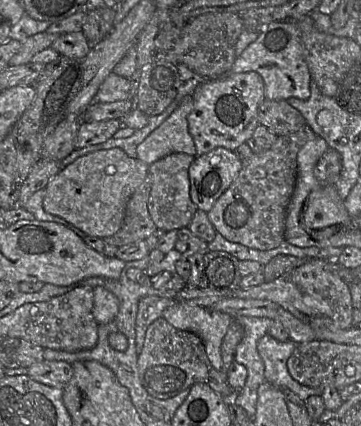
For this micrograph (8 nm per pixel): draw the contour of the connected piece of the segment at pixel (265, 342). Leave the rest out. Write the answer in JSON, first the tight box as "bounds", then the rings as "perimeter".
{"bounds":[257,334,323,401],"perimeter":[[[266,334],[258,341],[257,350],[264,362],[265,379],[277,388],[291,390],[303,401],[313,395],[321,396],[323,389],[310,388],[298,383],[288,371],[287,362],[296,345],[290,339],[280,342],[270,334]]]}

